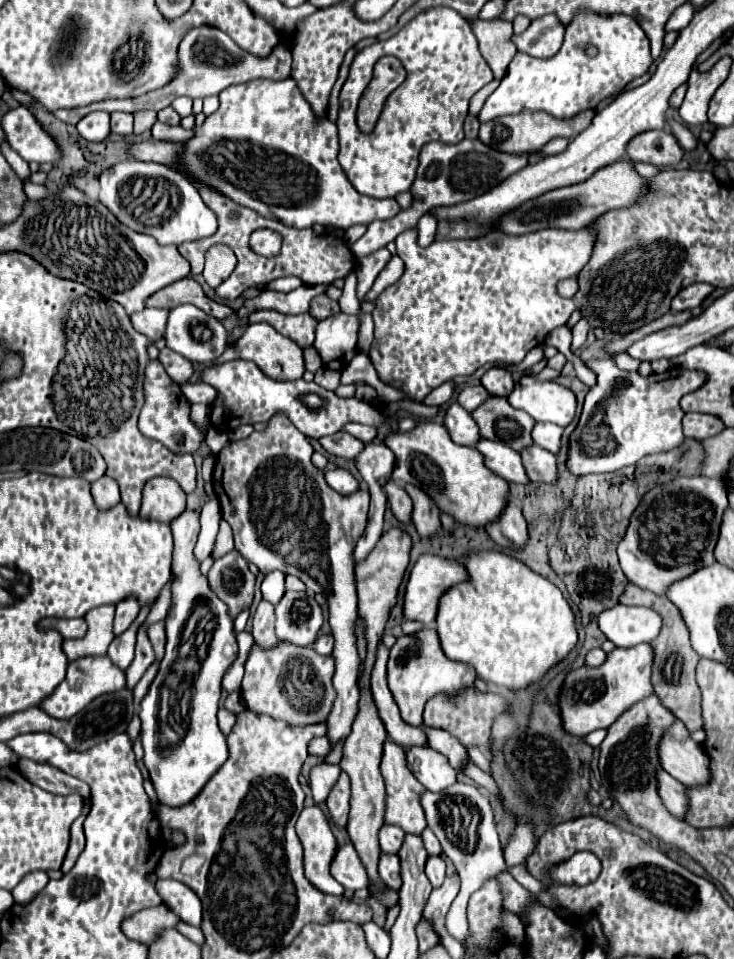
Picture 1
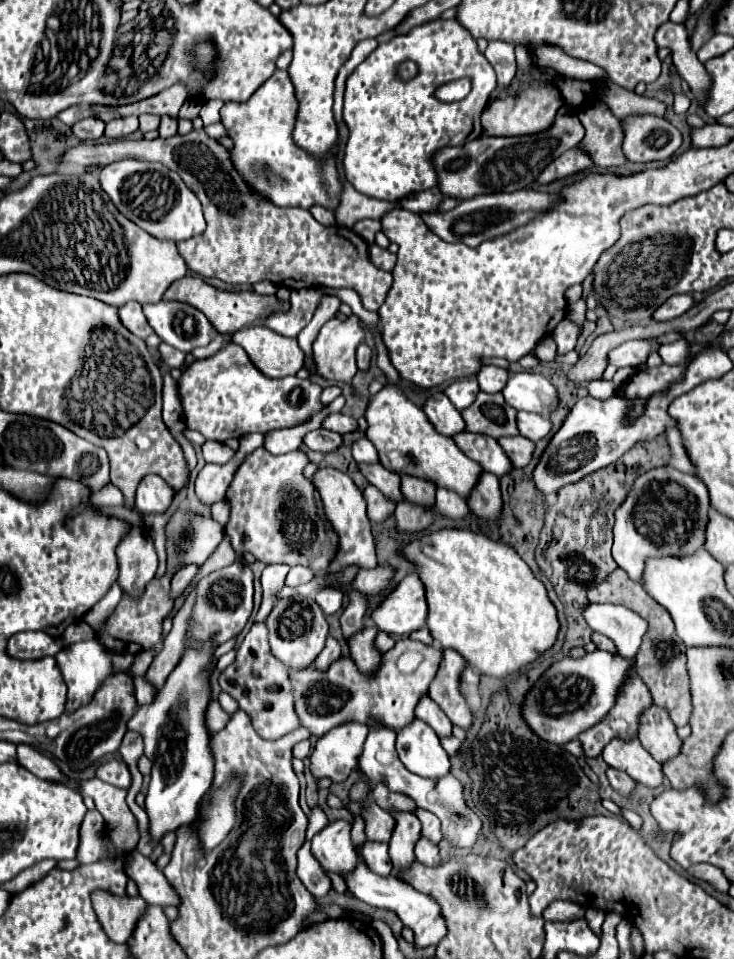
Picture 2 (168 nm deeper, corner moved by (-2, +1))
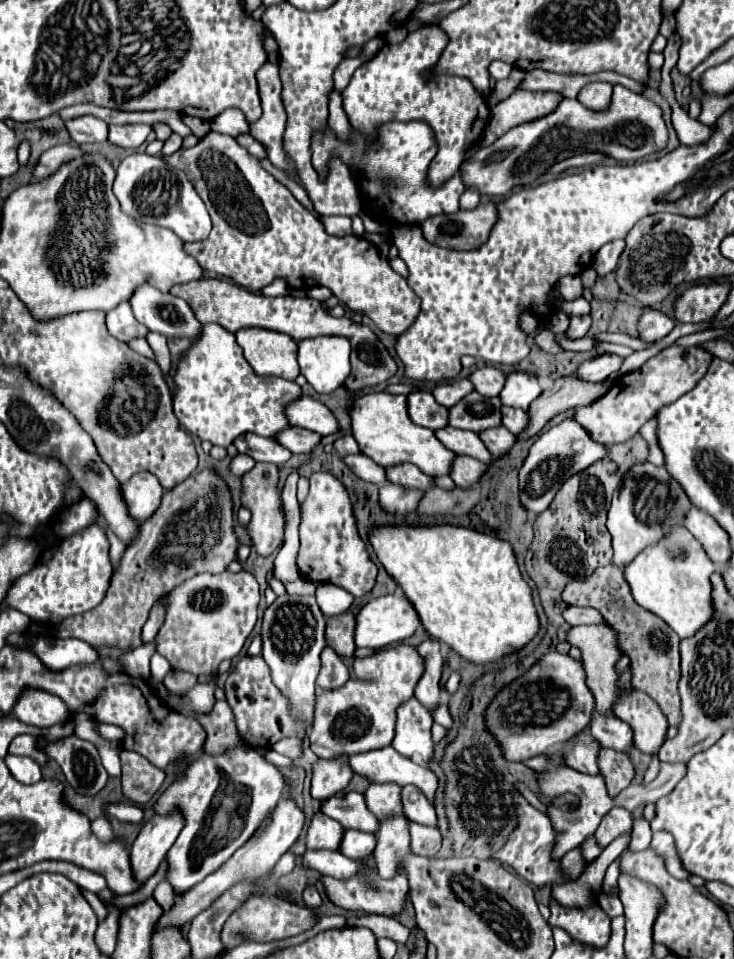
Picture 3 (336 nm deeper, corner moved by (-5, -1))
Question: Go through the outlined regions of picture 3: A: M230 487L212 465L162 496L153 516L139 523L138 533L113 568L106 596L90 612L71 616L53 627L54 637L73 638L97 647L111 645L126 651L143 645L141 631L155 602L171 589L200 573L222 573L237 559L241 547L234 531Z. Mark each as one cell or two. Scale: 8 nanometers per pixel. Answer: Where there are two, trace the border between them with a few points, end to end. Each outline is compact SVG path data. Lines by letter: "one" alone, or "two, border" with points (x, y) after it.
A: one

